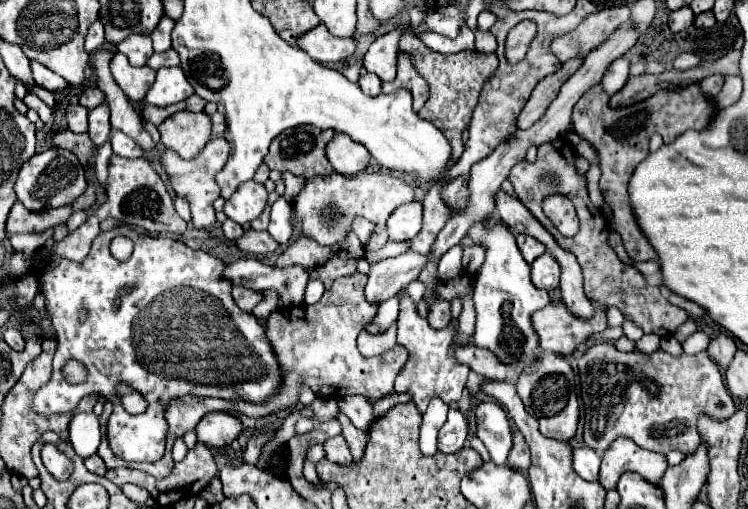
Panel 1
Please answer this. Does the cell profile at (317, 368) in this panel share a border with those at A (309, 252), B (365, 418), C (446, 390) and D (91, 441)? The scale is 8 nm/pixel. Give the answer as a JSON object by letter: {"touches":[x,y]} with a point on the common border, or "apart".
{"A":{"touches":[337,278]},"B":{"touches":[354,395]},"C":{"touches":[402,365]},"D":{"touches":[100,434]}}

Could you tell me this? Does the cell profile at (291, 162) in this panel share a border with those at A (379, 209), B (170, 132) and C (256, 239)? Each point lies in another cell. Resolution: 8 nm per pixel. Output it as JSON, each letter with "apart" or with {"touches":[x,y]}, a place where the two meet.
{"A":{"touches":[320,176]},"B":"apart","C":"apart"}

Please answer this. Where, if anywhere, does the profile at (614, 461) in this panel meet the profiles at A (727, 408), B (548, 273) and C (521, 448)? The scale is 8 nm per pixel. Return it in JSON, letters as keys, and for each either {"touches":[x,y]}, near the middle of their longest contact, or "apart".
{"A":{"touches":[636,444]},"B":"apart","C":"apart"}

